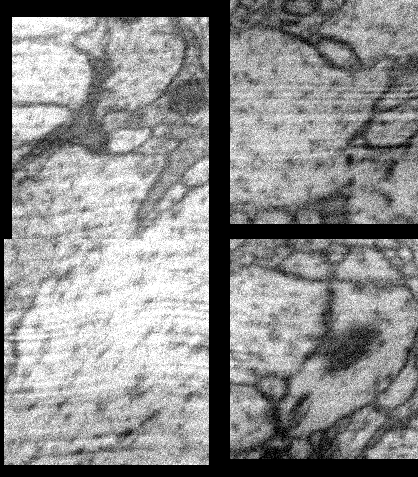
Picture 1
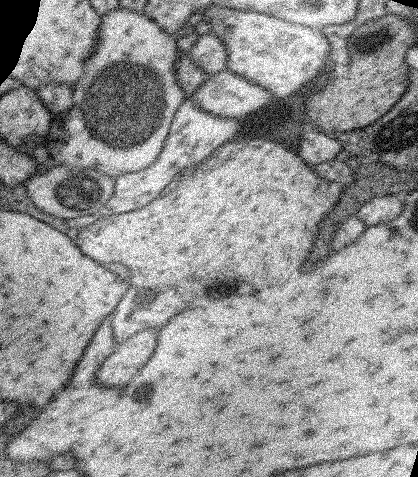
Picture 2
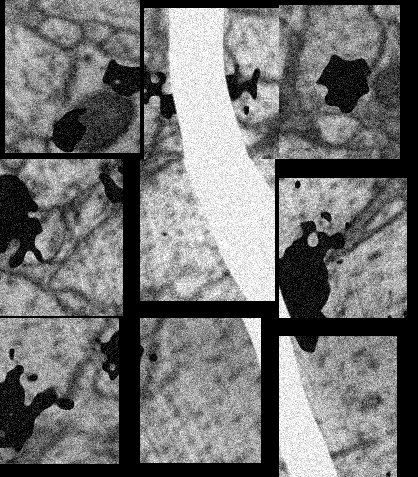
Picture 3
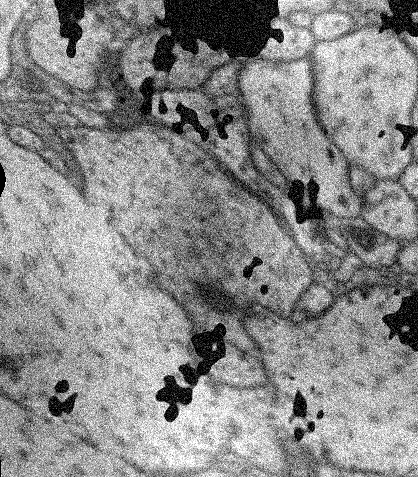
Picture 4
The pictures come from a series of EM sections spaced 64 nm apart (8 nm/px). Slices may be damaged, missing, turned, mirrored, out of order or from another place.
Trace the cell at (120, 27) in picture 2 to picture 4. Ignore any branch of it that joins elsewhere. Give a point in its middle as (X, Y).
(278, 104)

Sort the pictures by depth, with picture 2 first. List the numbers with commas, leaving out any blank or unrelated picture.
2, 3, 1, 4

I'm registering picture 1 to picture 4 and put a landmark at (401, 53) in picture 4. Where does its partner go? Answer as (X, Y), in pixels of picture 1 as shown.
(235, 293)

